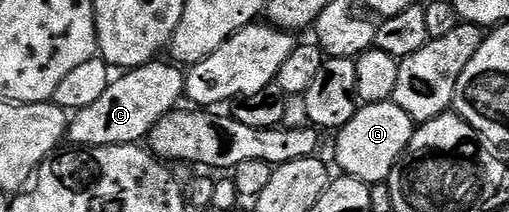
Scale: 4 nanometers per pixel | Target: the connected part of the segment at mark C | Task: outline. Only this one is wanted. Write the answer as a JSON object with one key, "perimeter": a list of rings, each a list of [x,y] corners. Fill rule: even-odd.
{"perimeter":[[[155,59],[138,69],[123,72],[118,78],[115,76],[100,99],[69,118],[69,144],[74,147],[133,145],[149,138],[152,127],[160,123],[164,115],[174,112],[186,91],[185,72],[177,64],[163,61]]]}

